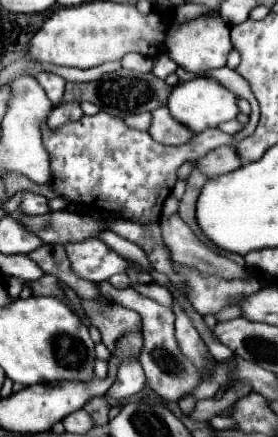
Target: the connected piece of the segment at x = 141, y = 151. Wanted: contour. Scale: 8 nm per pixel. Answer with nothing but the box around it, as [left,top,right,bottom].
[41,112,233,224]

